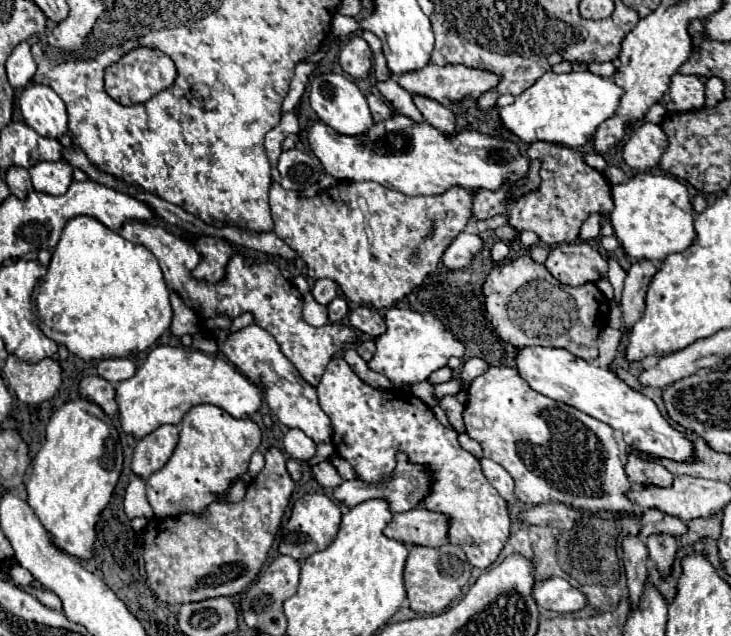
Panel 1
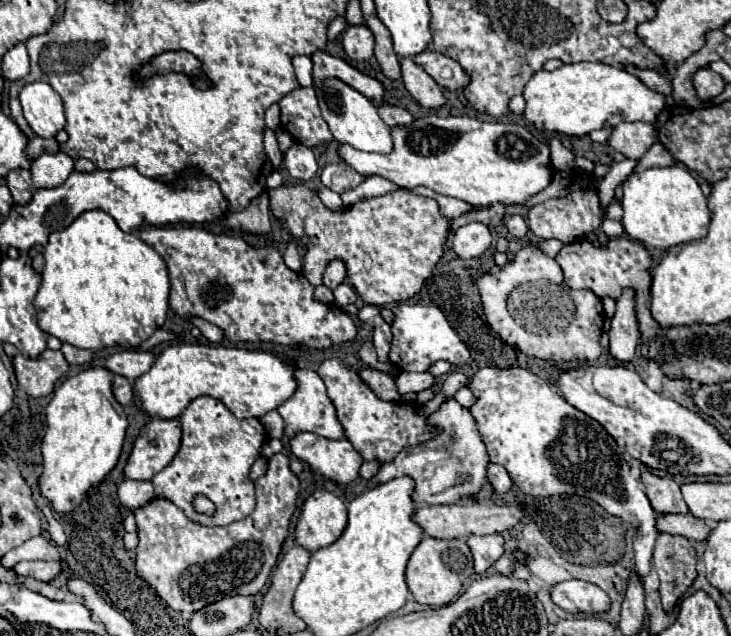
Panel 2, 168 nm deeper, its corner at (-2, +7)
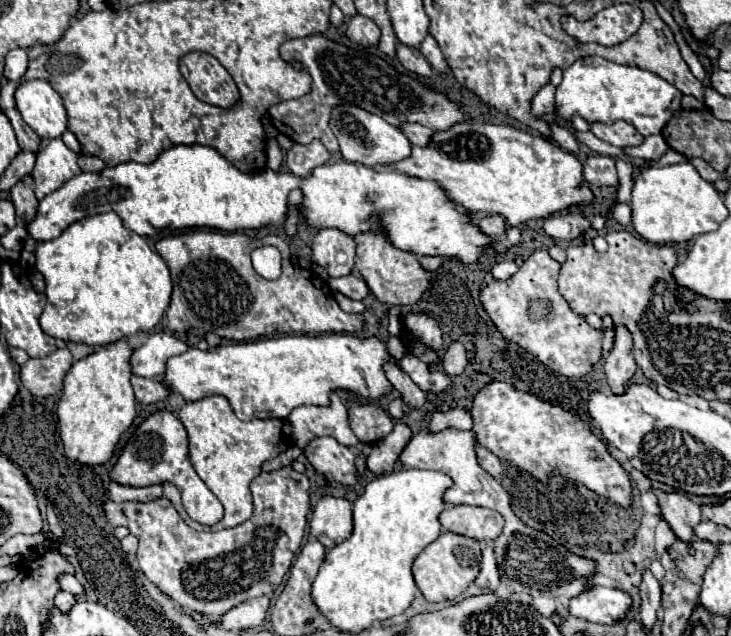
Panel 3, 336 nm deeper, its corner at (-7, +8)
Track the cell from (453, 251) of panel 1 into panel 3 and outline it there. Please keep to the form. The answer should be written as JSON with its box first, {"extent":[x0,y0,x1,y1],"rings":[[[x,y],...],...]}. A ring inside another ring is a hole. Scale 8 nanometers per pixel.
{"extent":[474,216,506,236],"rings":[[[482,216],[474,220],[478,224],[478,228],[482,228],[482,232],[486,232],[486,236],[504,236],[506,232],[506,222],[504,216]]]}

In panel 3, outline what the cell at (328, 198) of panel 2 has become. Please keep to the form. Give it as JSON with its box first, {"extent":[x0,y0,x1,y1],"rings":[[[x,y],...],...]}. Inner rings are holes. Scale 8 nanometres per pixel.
{"extent":[312,228,356,278],"rings":[[[338,228],[318,230],[312,242],[312,260],[326,268],[332,278],[348,276],[354,268],[354,256],[356,242],[346,232],[338,232]]]}

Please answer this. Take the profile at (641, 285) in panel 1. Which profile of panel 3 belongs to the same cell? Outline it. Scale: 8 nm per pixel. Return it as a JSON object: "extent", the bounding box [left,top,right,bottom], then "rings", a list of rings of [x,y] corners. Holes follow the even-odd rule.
{"extent":[604,326,636,394],"rings":[[[616,326],[614,330],[616,330],[616,340],[604,362],[604,370],[606,370],[606,380],[610,384],[610,390],[614,394],[622,394],[626,388],[626,382],[636,372],[634,346],[632,346],[634,342],[626,326]]]}

